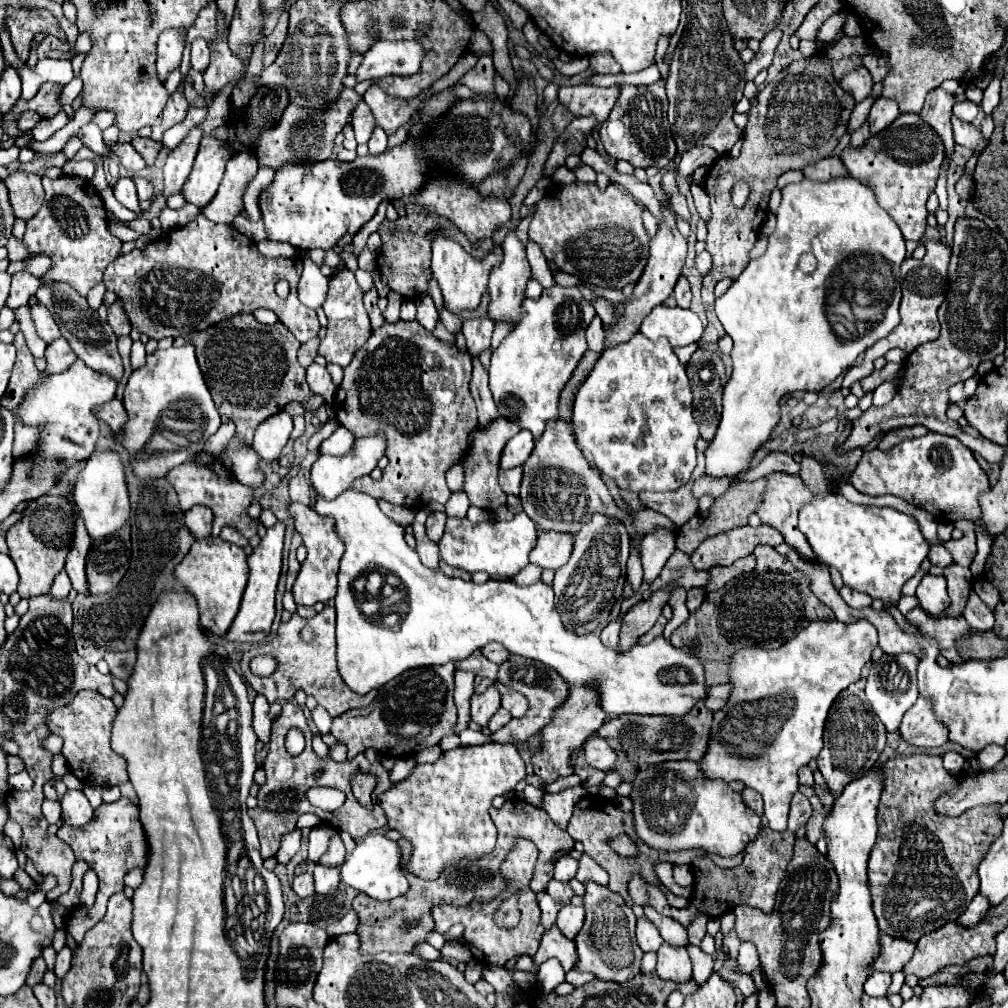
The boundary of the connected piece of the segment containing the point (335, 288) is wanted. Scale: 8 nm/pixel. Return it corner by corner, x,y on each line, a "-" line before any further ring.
340,271
330,279
328,297
322,305
322,309
328,317
328,327
326,327
328,331
326,331
326,337
320,341
320,347
318,347
318,355
322,355
328,363
336,363
340,367
346,367
352,361
354,353
370,337
372,327
370,327
370,319
368,319
368,313
366,313
364,303
362,303
362,295
364,295
364,291
356,283
352,271

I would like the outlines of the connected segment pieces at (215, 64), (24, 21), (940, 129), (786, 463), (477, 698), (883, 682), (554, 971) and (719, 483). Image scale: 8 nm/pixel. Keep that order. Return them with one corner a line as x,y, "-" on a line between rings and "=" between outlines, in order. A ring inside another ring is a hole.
228,33
220,41
213,41
209,44
209,48
212,49
212,59
204,75
208,94
221,90
230,81
240,83
242,77
246,77
246,65
242,65
236,57
232,57
227,36
=
26,9
10,11
8,27
10,27
10,39
16,49
16,55
22,61
28,59
30,41
34,35
52,33
58,37
62,33
58,21
48,11
26,11
=
932,89
926,95
926,103
920,111
920,117
924,119
924,123
928,123
940,135
944,149
946,149
946,159
952,159
954,145
956,145
952,139
952,125
950,125
952,105
954,105
952,95
948,95
942,89
=
772,451
756,467
740,474
739,480
752,482
776,471
794,475
798,474
799,470
800,463
796,462
791,456
783,452
=
490,685
482,695
472,695
472,721
486,727
490,717
500,709
500,693
=
912,653
882,655
882,659
878,663
874,663
874,667
870,669
870,675
866,679
866,699
870,701
874,713
880,717
880,721
886,725
886,731
896,731
902,723
904,713
918,699
916,663
918,663
918,657
=
548,959
538,967
538,989
542,991
542,995
548,995
554,991
556,985
560,985
564,981
564,969
560,967
558,959
=
700,477
694,481
694,495
702,497
704,493
710,493
714,497
718,497
720,493
724,493
732,483
732,477
720,477
720,479
712,479
712,477

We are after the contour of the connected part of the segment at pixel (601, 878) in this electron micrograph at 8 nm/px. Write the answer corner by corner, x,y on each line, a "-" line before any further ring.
586,853
578,859
578,871
576,871
576,879
580,883
588,883
588,881
594,881
594,883
600,883
600,885
606,885
608,883
608,873
596,865
592,861
592,857
588,857

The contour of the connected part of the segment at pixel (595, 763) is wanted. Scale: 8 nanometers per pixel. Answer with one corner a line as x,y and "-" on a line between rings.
600,737
588,739
582,745
582,749
584,749
588,765
592,765
592,767
596,767
600,771
610,771
616,765
616,761
618,761
618,751
612,749
608,745
608,741
600,739

